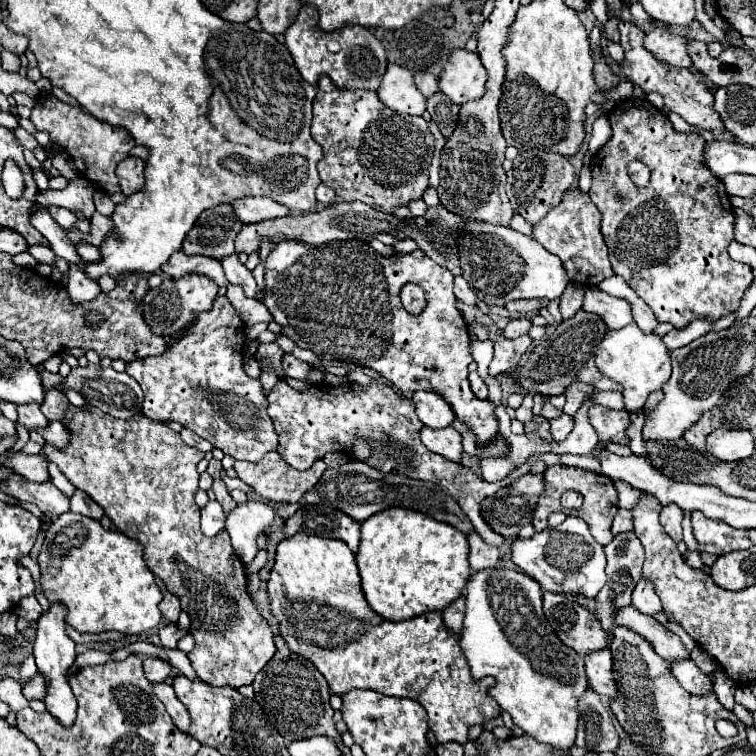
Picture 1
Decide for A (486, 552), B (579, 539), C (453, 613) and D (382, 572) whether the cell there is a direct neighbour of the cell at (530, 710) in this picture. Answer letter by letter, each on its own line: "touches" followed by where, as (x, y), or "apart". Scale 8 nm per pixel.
A: touches (484, 568)
B: touches (533, 578)
C: touches (464, 613)
D: touches (466, 582)

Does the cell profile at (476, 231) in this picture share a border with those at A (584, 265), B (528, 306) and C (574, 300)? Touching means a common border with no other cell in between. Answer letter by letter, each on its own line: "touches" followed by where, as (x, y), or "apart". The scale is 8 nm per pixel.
A: touches (554, 254)
B: touches (525, 298)
C: touches (564, 290)

